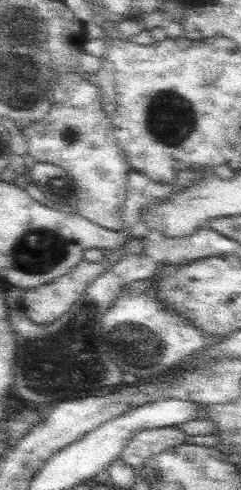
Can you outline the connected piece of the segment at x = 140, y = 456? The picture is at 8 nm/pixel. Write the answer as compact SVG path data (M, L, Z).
M163 427L142 430L134 435L119 455L138 472L150 455L158 455L189 442L189 435L181 428Z

